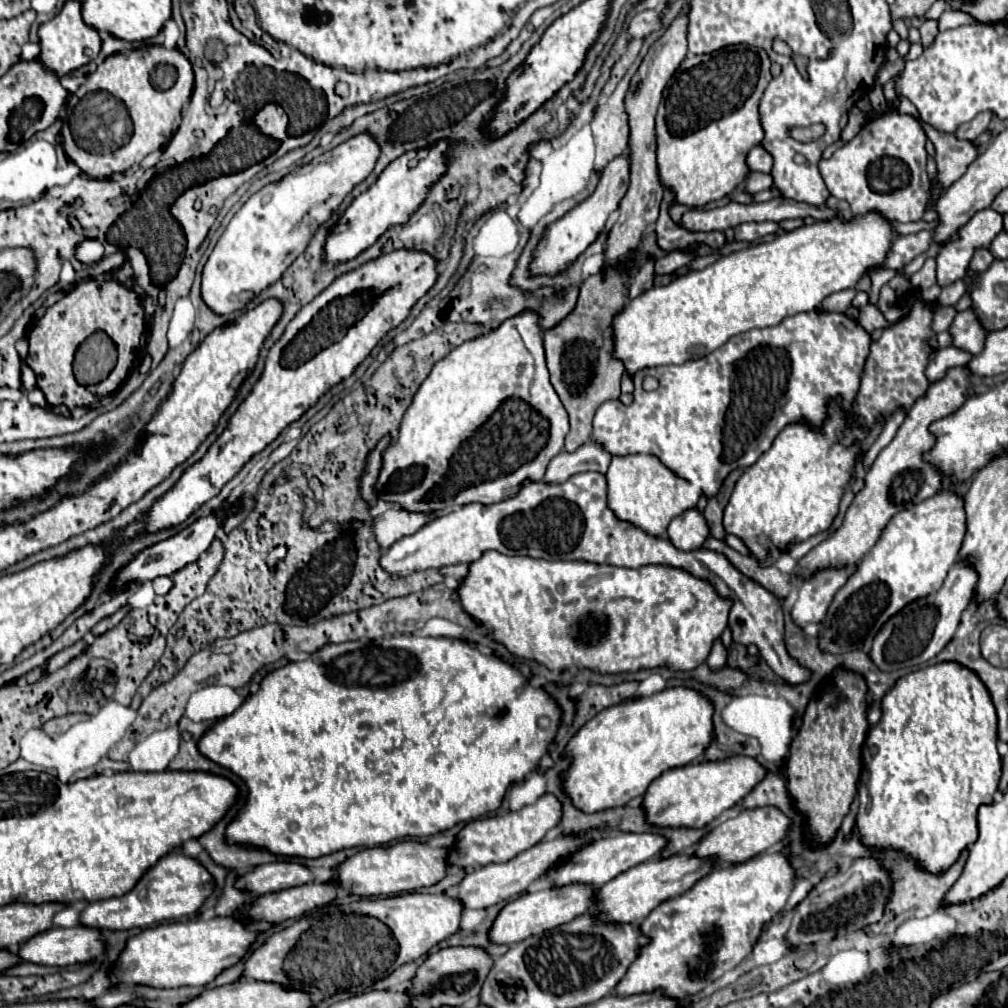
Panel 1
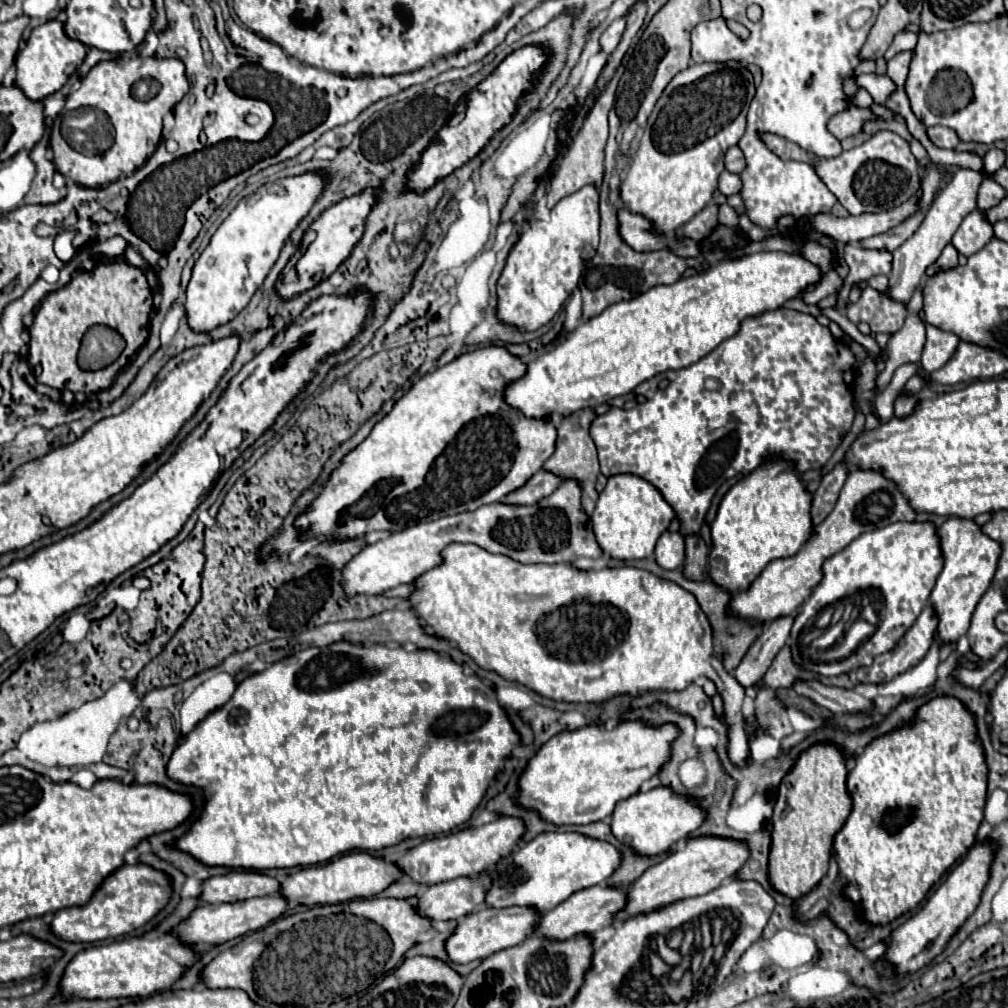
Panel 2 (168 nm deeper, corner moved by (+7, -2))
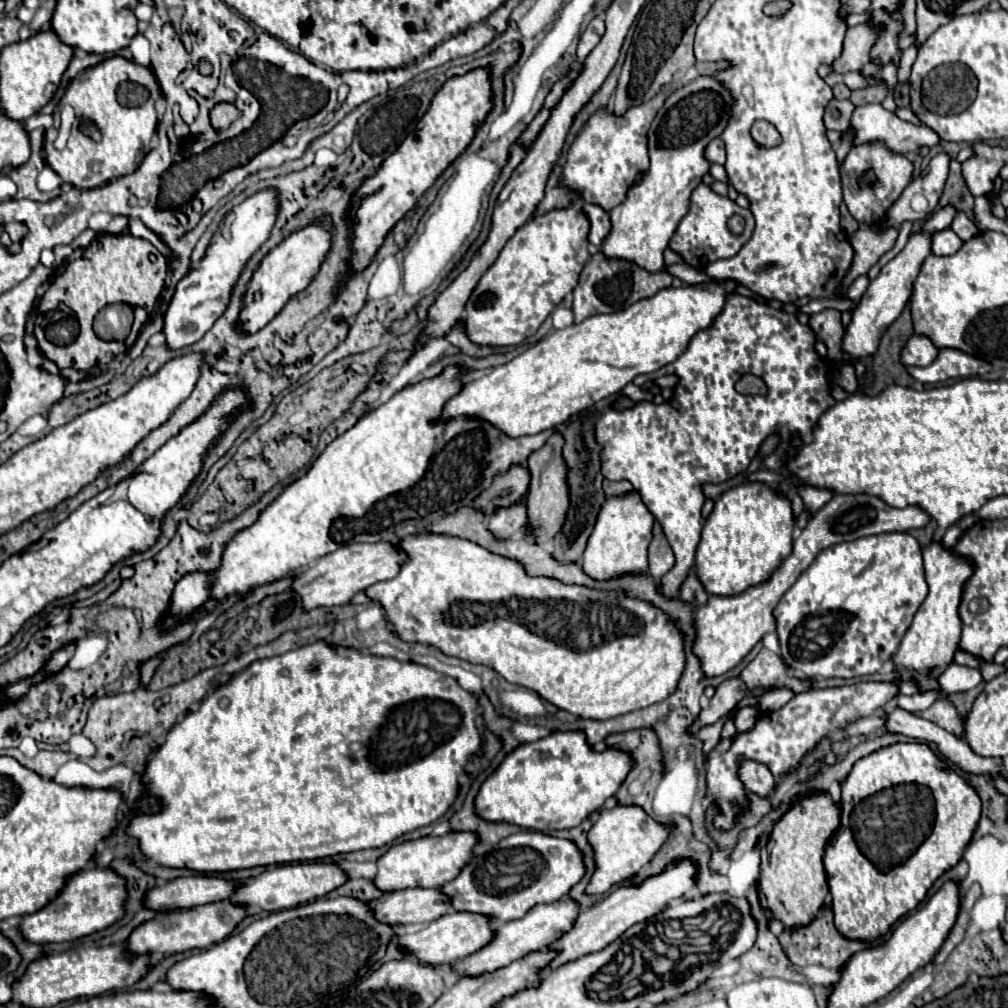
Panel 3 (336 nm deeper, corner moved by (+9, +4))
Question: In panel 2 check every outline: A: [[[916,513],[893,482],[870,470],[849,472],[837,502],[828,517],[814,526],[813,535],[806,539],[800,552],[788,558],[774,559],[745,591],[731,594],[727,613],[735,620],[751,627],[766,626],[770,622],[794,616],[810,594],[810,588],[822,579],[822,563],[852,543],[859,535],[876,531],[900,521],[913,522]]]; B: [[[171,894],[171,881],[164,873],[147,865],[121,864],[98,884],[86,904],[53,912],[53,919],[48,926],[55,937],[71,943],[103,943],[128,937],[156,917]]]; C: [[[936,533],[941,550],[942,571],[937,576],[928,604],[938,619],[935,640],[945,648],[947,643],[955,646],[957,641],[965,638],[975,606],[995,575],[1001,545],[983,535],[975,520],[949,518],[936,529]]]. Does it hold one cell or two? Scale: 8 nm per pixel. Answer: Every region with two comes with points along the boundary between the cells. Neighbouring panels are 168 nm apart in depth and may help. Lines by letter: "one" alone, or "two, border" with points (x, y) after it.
A: one
B: one
C: one

